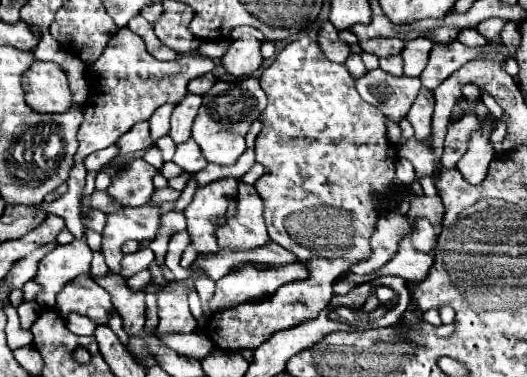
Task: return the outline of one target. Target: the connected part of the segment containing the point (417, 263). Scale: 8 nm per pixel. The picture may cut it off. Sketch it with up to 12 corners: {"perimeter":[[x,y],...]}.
{"perimeter":[[411,235],[399,243],[397,255],[373,279],[397,275],[421,281],[433,265],[433,255],[417,251]]}

